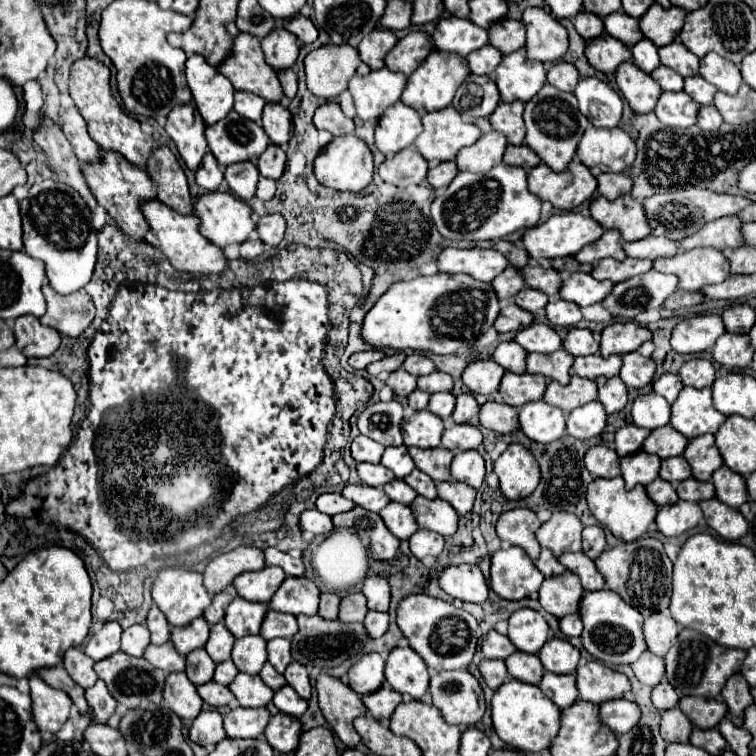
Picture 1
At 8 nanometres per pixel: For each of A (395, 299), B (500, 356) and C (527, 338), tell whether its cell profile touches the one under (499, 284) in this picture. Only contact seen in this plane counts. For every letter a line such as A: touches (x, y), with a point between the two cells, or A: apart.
A: touches (494, 291)
B: apart
C: apart

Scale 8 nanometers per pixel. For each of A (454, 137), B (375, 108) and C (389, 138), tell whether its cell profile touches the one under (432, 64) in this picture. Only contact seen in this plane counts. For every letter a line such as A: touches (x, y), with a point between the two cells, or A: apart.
A: touches (436, 110)
B: touches (403, 89)
C: touches (411, 107)

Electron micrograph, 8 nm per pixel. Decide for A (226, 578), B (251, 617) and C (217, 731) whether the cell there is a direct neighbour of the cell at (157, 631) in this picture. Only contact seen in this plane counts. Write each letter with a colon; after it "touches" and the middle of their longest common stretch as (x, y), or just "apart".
A: apart
B: apart
C: apart

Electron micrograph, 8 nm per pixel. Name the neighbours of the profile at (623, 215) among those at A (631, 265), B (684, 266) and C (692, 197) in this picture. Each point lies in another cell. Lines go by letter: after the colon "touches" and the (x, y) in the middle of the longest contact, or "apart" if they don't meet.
A: apart
B: apart
C: touches (645, 216)

